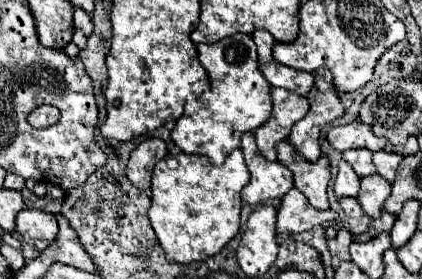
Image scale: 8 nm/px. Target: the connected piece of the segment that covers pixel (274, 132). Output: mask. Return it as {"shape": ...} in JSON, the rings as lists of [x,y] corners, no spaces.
{"shape":[[[273,88],[271,98],[273,98],[271,118],[255,130],[255,140],[261,156],[273,162],[277,158],[275,144],[285,140],[291,132],[291,126],[307,114],[309,102],[305,96],[297,96],[295,92],[283,88]]]}

